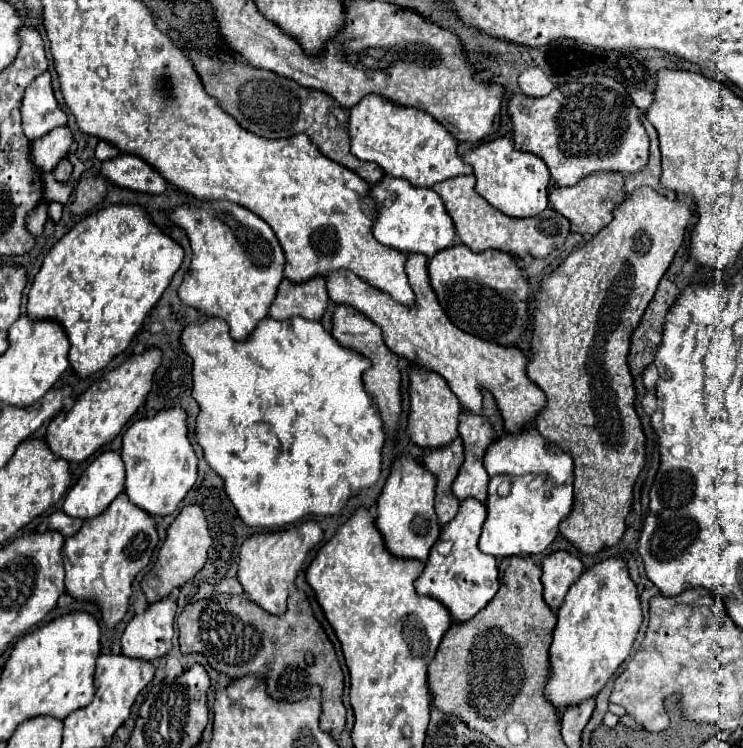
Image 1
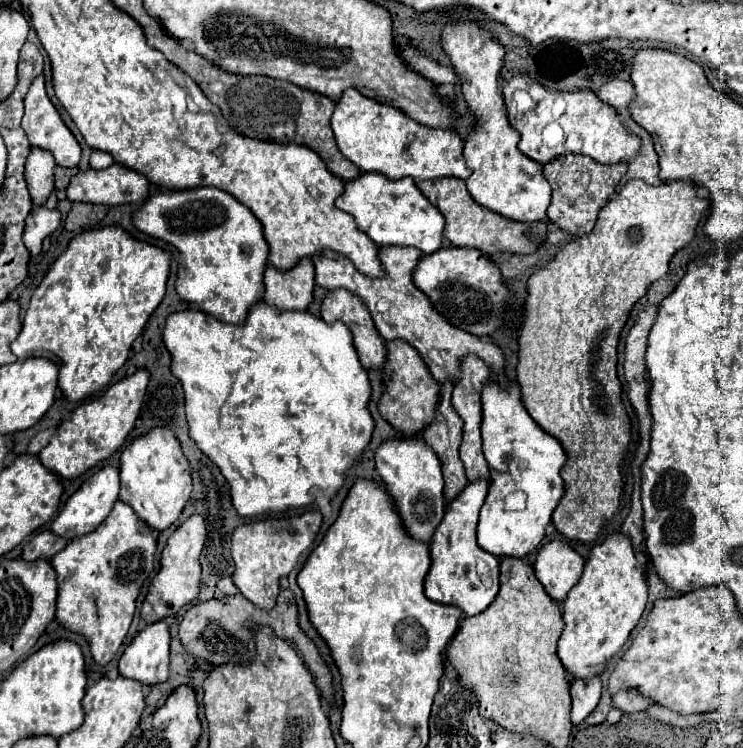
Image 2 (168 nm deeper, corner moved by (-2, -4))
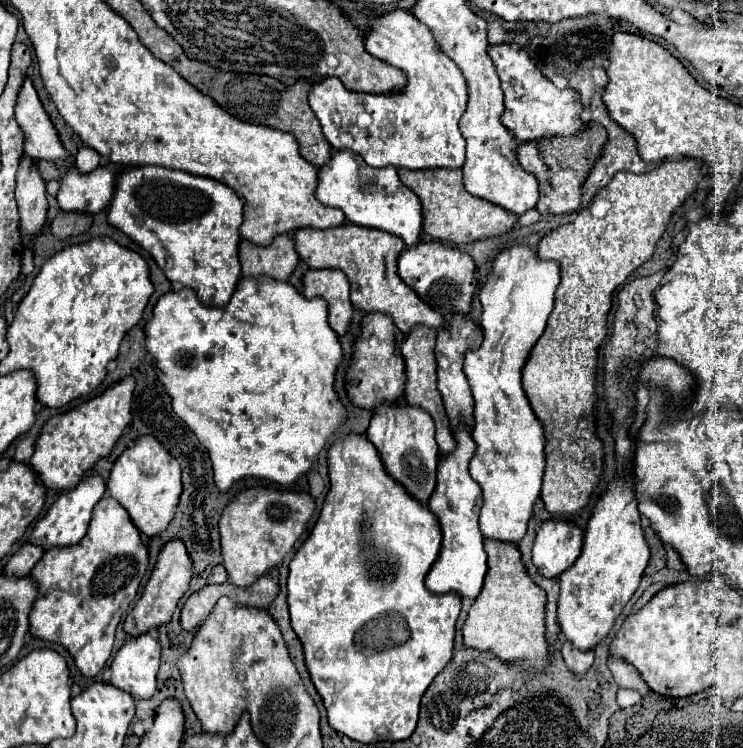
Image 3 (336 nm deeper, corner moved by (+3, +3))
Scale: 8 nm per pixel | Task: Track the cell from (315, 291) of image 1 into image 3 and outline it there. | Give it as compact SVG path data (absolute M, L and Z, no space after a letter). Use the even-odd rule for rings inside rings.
M288 234L276 236L268 246L258 246L248 240L242 240L238 246L238 258L242 264L242 276L266 274L274 280L288 280L298 264L298 254L294 242Z

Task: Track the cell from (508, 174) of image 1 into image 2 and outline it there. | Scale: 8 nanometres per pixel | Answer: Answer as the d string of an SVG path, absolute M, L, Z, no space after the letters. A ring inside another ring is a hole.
M461 21L443 31L443 49L451 57L457 75L463 83L463 95L469 109L483 117L483 123L465 141L463 157L467 167L473 171L467 179L467 189L471 197L495 213L509 217L513 221L545 221L547 207L551 203L551 187L543 177L543 167L523 155L517 149L519 135L509 125L503 107L503 97L499 91L499 71L503 67L505 49L489 33L477 29L469 21Z

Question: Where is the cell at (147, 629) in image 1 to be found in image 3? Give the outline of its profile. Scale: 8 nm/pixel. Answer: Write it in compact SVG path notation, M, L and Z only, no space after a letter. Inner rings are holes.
M142 634L136 638L130 638L116 654L116 658L112 660L110 672L110 684L128 692L132 698L138 700L146 700L152 698L156 692L156 674L158 674L158 664L160 664L160 644L156 638L152 638L150 634Z

